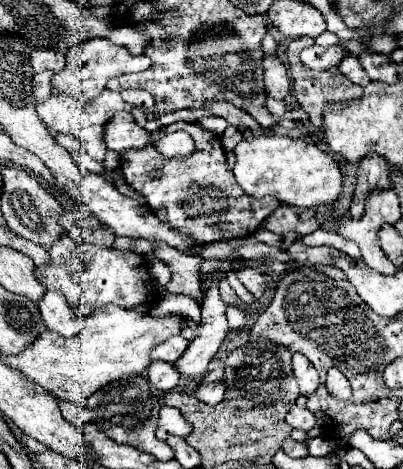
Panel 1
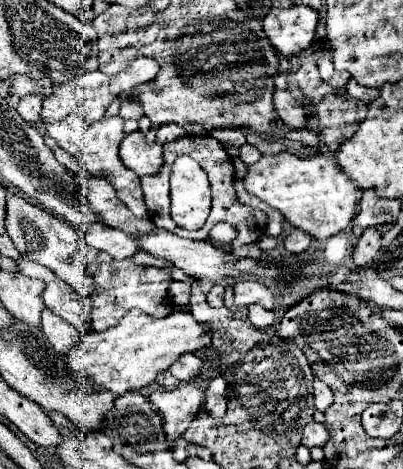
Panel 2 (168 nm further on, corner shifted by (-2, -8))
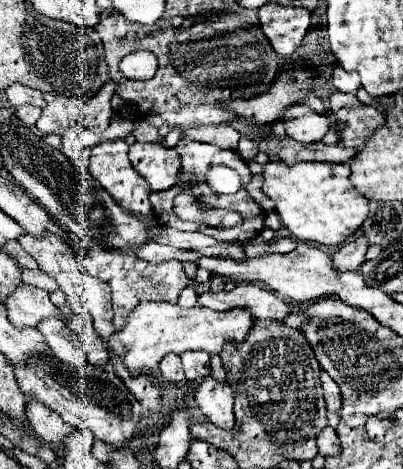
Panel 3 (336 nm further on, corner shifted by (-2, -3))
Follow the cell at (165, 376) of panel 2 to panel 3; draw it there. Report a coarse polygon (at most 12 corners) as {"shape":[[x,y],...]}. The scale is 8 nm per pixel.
{"shape":[[174,353],[160,361],[162,379],[184,383],[180,357]]}

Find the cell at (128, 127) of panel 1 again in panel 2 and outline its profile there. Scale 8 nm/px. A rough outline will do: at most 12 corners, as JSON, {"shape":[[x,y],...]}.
{"shape":[[138,130],[122,140],[120,158],[138,176],[162,168],[162,144]]}

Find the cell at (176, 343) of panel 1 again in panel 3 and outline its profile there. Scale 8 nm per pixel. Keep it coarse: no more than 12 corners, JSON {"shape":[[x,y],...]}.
{"shape":[[204,351],[180,355],[188,381],[210,375],[210,355]]}

